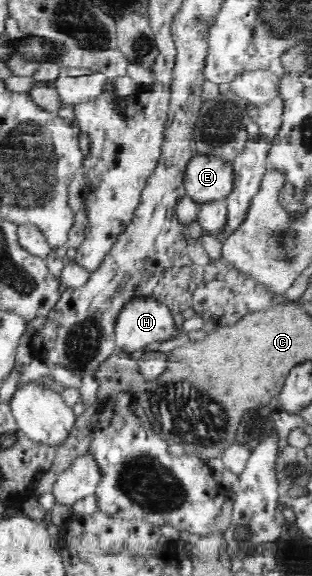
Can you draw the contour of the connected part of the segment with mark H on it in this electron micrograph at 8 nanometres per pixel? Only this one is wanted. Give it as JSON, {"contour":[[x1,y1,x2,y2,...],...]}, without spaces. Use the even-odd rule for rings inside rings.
{"contour":[[136,297,136,301,128,303,119,316,115,328,115,343,120,351,132,354,144,351,149,344,176,342,181,337,180,329,174,323,174,314,167,306,158,303,154,298]]}

